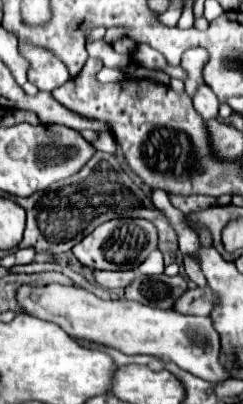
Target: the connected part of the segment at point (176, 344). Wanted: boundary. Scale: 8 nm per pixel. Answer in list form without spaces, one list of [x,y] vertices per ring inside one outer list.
[[[56,283],[46,287],[24,285],[18,289],[18,301],[28,315],[60,325],[74,339],[102,343],[126,355],[152,355],[158,359],[168,357],[180,369],[190,371],[192,375],[210,383],[220,383],[226,379],[226,371],[220,369],[218,361],[220,337],[210,317],[188,317],[176,311],[164,311],[128,299],[104,301],[86,289],[64,287]]]

